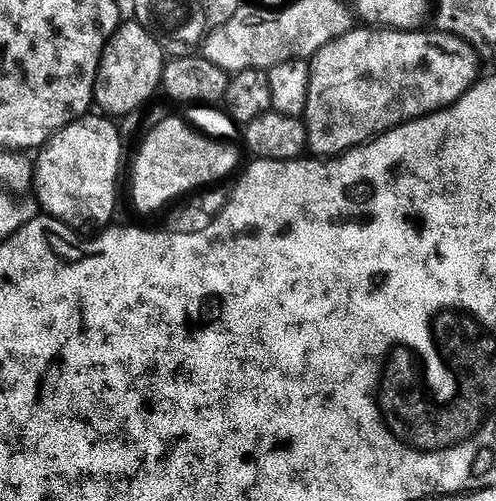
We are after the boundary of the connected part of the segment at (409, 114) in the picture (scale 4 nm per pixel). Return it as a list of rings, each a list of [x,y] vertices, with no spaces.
[[[356,28],[309,59],[310,83],[304,121],[306,145],[311,155],[329,160],[348,150],[354,150],[357,146],[364,146],[406,122],[427,118],[438,110],[453,106],[474,87],[474,83],[480,78],[479,51],[475,46],[455,34],[426,33],[430,32]]]

